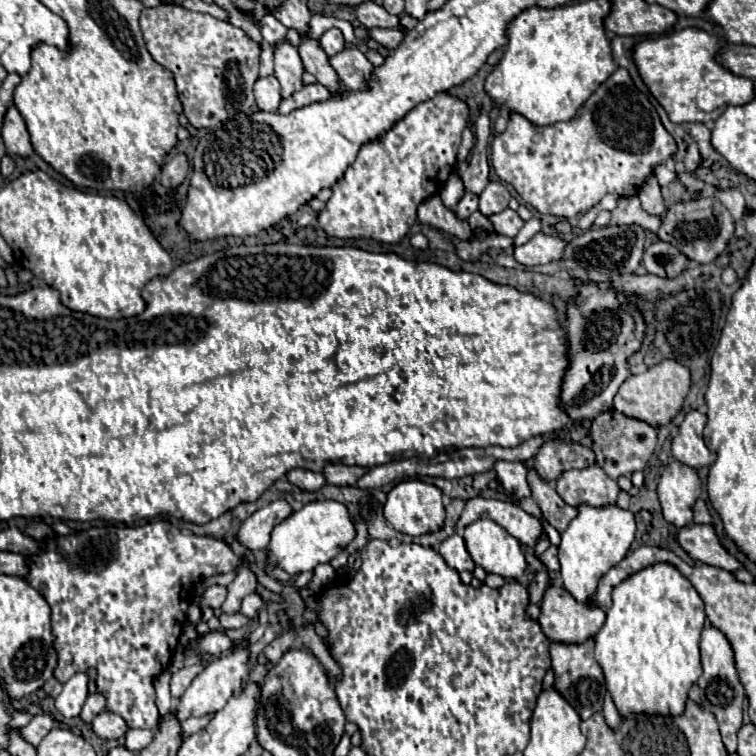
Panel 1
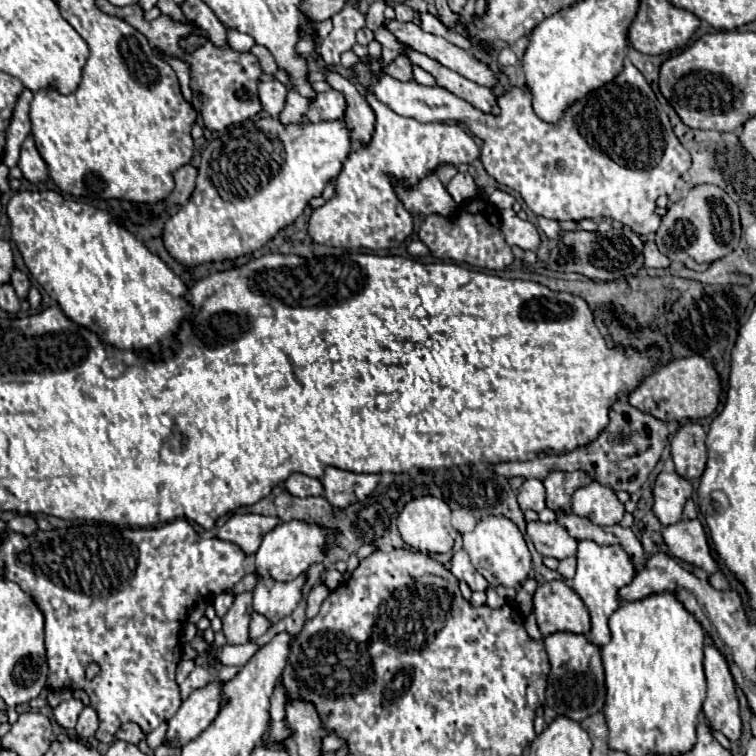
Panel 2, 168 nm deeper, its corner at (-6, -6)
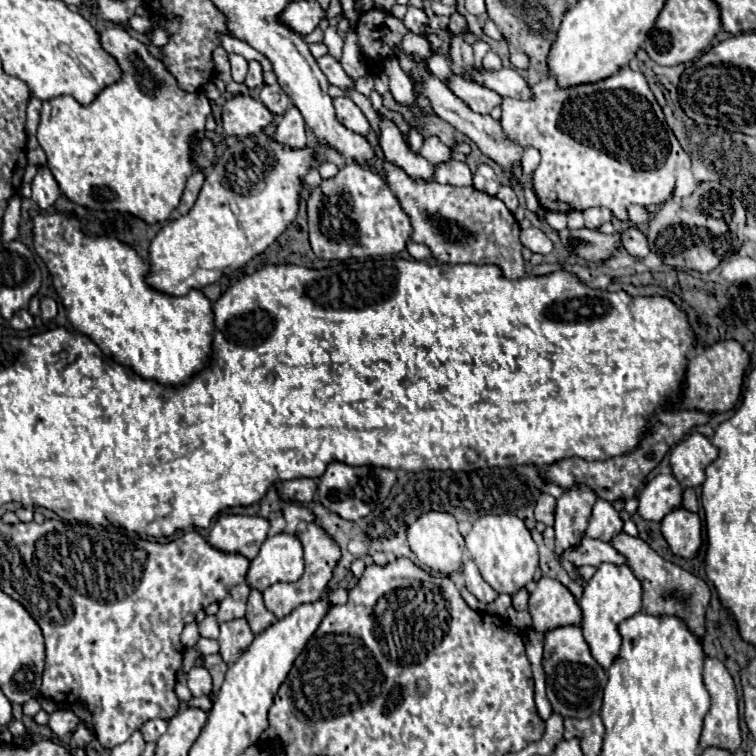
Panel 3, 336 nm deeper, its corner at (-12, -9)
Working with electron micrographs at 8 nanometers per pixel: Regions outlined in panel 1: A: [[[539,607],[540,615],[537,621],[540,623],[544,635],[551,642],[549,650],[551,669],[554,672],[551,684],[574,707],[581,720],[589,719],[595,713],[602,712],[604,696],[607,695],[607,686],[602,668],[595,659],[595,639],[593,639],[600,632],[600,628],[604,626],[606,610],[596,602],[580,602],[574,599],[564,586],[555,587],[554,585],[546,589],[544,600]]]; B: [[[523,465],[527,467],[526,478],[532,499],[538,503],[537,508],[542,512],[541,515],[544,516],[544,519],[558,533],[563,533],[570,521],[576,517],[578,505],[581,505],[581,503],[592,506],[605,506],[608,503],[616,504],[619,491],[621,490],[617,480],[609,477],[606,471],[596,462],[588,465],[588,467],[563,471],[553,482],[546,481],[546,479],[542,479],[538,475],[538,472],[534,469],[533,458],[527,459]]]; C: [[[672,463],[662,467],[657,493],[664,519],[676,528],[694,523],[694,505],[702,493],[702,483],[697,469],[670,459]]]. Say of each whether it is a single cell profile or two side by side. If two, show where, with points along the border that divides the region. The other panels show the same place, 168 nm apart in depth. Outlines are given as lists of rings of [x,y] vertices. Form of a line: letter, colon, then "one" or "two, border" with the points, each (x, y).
A: two, border (592, 638), (587, 638), (578, 644), (551, 642)
B: two, border (553, 482), (552, 485), (557, 494), (568, 504), (576, 507)
C: one

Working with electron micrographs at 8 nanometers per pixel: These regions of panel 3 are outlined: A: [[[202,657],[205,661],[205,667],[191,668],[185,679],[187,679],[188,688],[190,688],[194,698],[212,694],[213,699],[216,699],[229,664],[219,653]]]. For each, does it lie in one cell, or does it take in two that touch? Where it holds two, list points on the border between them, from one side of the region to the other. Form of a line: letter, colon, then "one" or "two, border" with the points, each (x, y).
A: two, border (205, 666), (212, 678), (211, 693)

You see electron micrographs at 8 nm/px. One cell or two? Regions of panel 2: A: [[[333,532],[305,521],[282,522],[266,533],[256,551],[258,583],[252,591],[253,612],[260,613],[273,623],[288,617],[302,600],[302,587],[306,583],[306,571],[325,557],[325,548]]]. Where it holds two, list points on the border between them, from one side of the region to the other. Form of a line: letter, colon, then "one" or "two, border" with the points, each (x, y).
A: two, border (305, 572), (291, 580), (285, 581), (270, 577), (260, 578)

